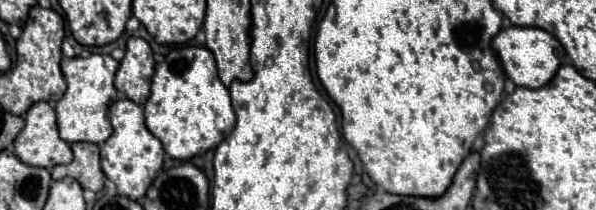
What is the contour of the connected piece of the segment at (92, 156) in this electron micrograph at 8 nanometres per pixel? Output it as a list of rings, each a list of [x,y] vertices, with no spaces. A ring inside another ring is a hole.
[[[75,142],[71,144],[71,150],[75,154],[71,164],[55,166],[51,170],[53,180],[61,180],[65,176],[75,178],[83,188],[99,192],[105,182],[105,174],[99,166],[99,146],[89,142]]]

